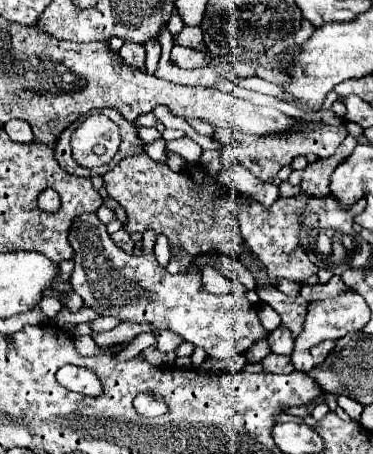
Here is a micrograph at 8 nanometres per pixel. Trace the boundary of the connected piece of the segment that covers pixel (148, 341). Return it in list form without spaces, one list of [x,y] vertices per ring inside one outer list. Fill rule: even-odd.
[[[144,332],[135,337],[128,347],[122,350],[117,356],[117,361],[125,361],[140,354],[145,348],[154,346],[156,343],[154,332]]]

